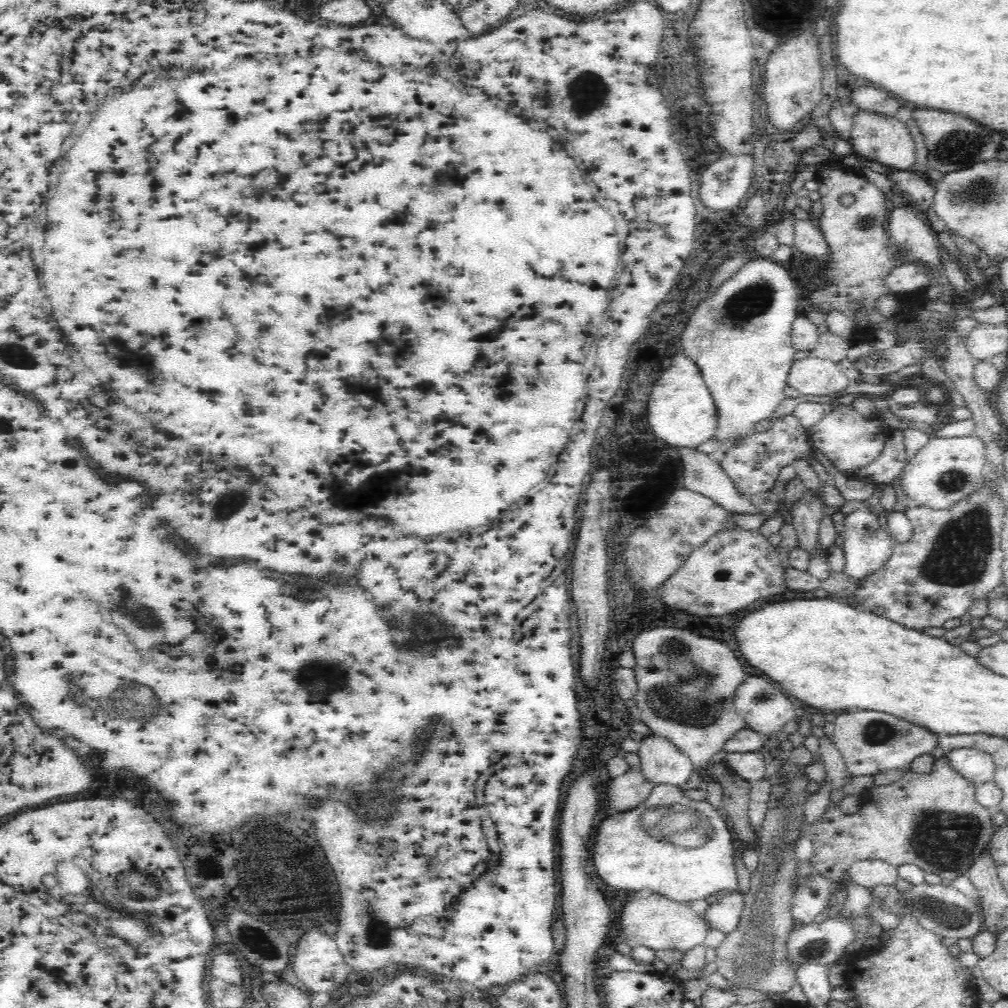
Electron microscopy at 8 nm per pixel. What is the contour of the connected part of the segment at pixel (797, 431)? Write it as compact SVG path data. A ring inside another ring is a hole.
M794 415L783 416L772 422L768 430L751 432L734 442L734 446L724 448L720 453L720 463L726 474L734 481L738 492L745 496L761 491L770 491L778 473L795 460L820 460L821 453L810 441L810 434Z

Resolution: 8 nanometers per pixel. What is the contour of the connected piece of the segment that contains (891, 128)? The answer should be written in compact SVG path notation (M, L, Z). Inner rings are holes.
M858 108L854 114L854 126L852 136L849 142L852 144L852 153L858 156L864 156L863 159L875 160L892 166L896 170L910 170L916 162L916 142L910 135L903 120L896 120L894 116L884 116L872 108Z

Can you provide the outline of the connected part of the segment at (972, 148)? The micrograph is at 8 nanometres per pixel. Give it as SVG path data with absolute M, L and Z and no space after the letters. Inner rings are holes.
M922 107L920 110L912 110L912 116L914 116L914 120L922 133L924 146L928 150L928 166L934 170L939 170L945 174L966 170L977 162L986 162L999 156L996 152L998 148L996 148L994 140L990 138L988 130L984 126L976 124L974 120L954 116L948 112L940 112L934 108Z

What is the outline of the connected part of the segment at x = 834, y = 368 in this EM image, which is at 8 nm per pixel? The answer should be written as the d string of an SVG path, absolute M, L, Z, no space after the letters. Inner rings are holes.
M809 356L804 360L798 360L792 364L787 380L787 386L798 390L800 395L829 396L846 390L852 383L838 368L838 364L832 360L823 360Z

